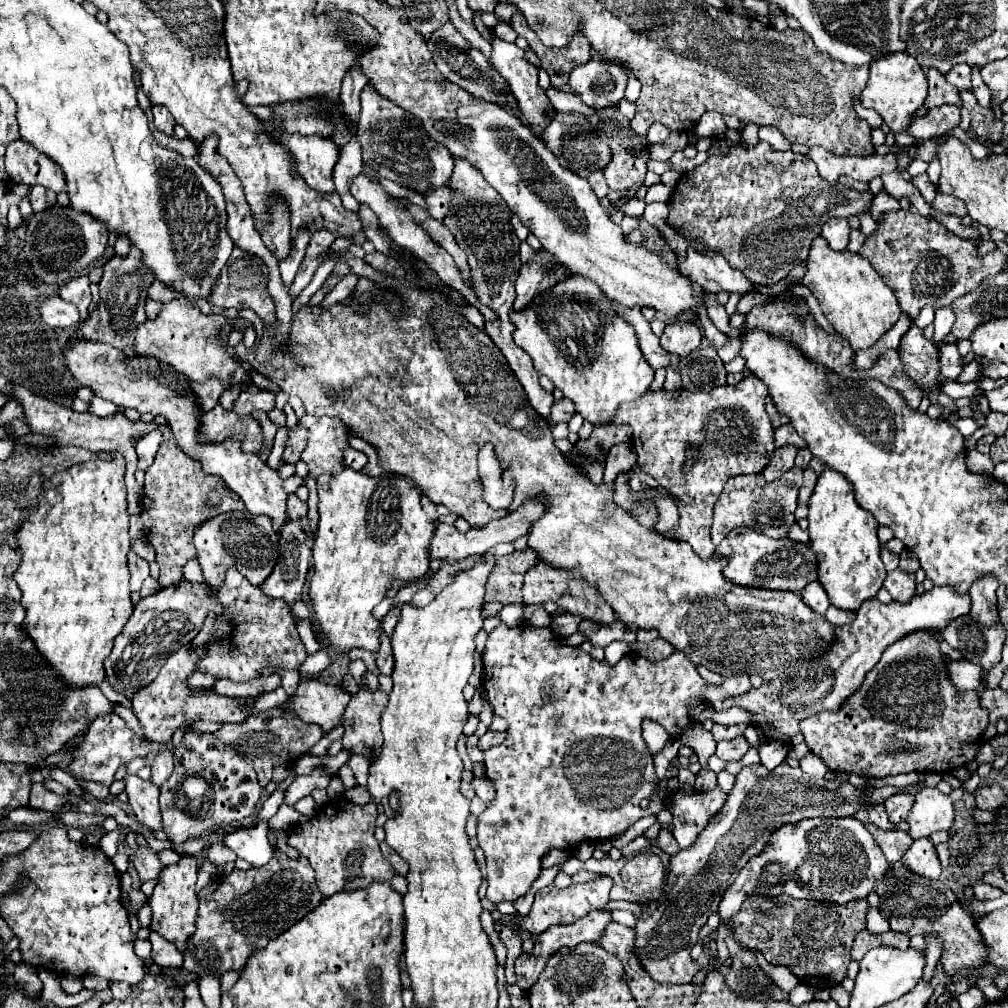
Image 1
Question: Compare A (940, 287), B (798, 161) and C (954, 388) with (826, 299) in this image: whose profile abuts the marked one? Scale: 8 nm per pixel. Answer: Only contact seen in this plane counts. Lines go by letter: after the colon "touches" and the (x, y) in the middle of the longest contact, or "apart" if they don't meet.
A: touches (882, 279)
B: touches (810, 246)
C: apart

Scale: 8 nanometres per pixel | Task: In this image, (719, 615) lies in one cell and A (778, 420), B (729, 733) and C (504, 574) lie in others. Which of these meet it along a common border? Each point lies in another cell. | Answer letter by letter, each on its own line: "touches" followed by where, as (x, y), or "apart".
A: apart
B: apart
C: touches (534, 551)

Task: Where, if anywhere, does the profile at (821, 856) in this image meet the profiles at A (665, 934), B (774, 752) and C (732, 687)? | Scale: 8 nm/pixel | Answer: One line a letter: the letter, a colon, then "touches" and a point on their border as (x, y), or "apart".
A: touches (767, 841)
B: apart
C: apart

